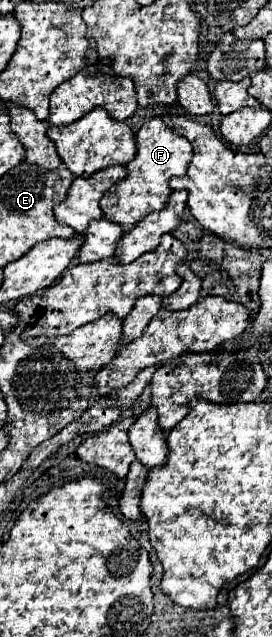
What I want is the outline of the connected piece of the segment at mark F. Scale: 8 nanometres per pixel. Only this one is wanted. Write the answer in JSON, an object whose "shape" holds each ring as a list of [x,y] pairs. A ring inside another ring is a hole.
{"shape":[[[161,116],[149,118],[137,132],[137,154],[125,166],[127,178],[111,186],[111,190],[107,190],[107,194],[103,194],[101,198],[101,210],[105,218],[121,224],[123,232],[127,232],[149,212],[161,210],[167,202],[167,196],[171,194],[171,188],[167,184],[169,178],[183,176],[187,172],[191,158],[193,158],[193,150],[187,138],[175,136],[175,132],[163,122]]]}

